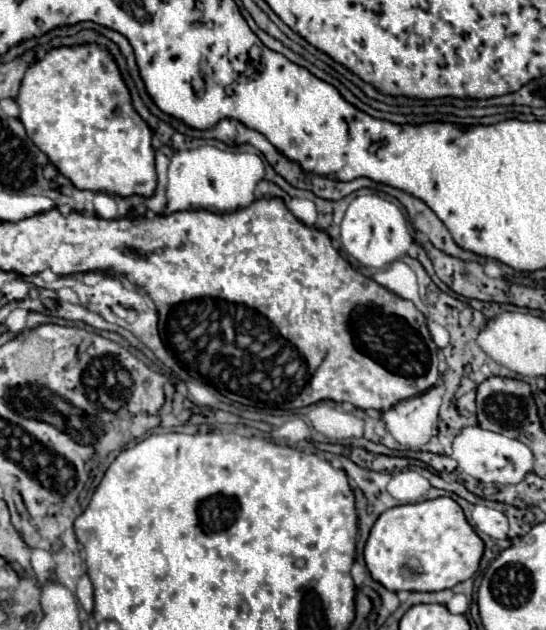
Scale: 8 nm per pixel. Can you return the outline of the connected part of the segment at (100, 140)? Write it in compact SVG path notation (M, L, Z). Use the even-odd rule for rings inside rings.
M70 46L54 48L42 60L34 62L22 80L20 94L16 98L20 106L20 120L32 142L48 154L50 162L80 190L106 192L114 196L144 196L150 198L156 190L156 168L152 130L132 108L130 92L118 72L114 58L100 46ZM114 106L122 108L120 116L114 116Z

